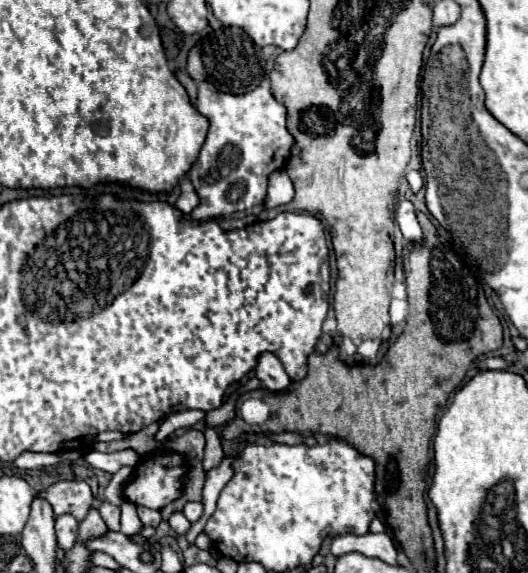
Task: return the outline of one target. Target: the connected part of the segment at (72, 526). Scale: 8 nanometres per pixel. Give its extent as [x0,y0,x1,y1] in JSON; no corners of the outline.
[56,514,78,550]

